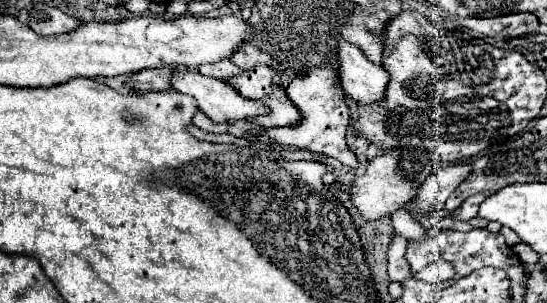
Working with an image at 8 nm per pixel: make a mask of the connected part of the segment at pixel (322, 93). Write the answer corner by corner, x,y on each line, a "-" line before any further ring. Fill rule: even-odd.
325,63
321,67
311,67
305,75
291,81
291,85
287,87
287,95
303,115
301,123
295,125
295,127
271,127
271,129
263,129
261,133
269,135
273,141
277,141
281,145
293,145
293,147
299,147
299,149
309,149
309,151
327,155
327,157
335,157
343,165
347,165
351,169
357,169
359,161
349,151
349,147
345,143
351,113
349,113
349,107
345,103
345,93
339,85
337,65
335,63

